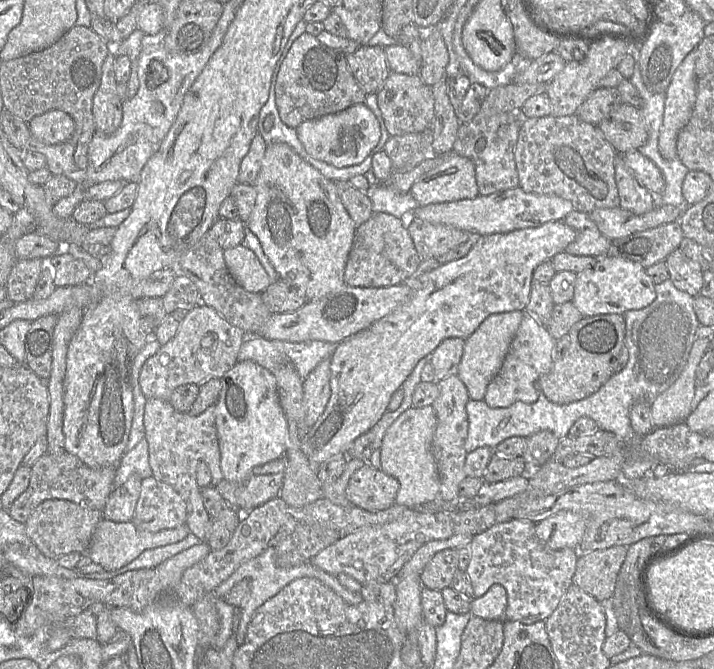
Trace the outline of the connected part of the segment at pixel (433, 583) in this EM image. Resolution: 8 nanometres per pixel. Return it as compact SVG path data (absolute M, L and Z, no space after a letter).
M457 549L436 553L420 573L422 588L440 591L451 585L457 572Z

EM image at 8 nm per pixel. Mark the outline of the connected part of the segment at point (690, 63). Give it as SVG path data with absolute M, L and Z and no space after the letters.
M696 48L690 51L675 70L666 91L663 122L658 149L665 159L677 158L677 137L689 122L697 92L695 74Z

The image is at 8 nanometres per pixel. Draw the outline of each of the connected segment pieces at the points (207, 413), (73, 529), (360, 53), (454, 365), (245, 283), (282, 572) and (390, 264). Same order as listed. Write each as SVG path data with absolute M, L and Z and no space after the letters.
M162 399L146 400L144 408L144 438L148 443L149 464L153 476L163 483L170 485L186 504L185 524L190 533L201 542L208 537L210 518L204 508L201 489L196 482L197 465L204 462L209 467L212 484L223 479L220 467L220 451L215 427L216 403L209 406L197 416L176 411L172 405Z
M47 500L32 512L25 522L29 539L47 558L57 559L71 552L87 552L93 533L103 519L103 512L67 500Z
M361 45L354 53L346 55L353 76L366 94L376 93L391 72L385 48Z
M447 338L433 351L430 361L434 367L435 383L450 376L457 376L464 345L465 340L462 338Z
M242 245L225 250L224 261L230 275L246 291L262 293L271 283L257 256Z
M275 547L267 548L260 555L246 561L241 564L234 573L218 585L213 593L215 597L222 600L226 605L227 603L223 600L224 596L240 581L247 579L250 583L249 595L246 601L243 603L242 607L239 608L240 620L238 627L235 631L236 641L238 646L243 644L246 634L247 627L255 613L255 611L263 605L267 600L278 594L285 586L291 583L293 580L303 577L315 578L322 582L324 585L332 589L337 595L339 595L345 602L351 605L356 605L363 600L360 592L352 592L342 586L336 576L328 574L321 569L316 568L311 563L304 563L297 567L292 568L282 568L276 565L276 549Z
M373 213L356 228L344 271L344 282L353 287L389 287L406 282L422 263L407 229L407 220Z

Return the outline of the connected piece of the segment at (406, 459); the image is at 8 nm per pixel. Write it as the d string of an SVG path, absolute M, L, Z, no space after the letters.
M432 406L411 407L403 412L386 431L380 448L380 470L399 483L395 504L416 508L437 498L440 477L432 452L436 425L437 417Z

